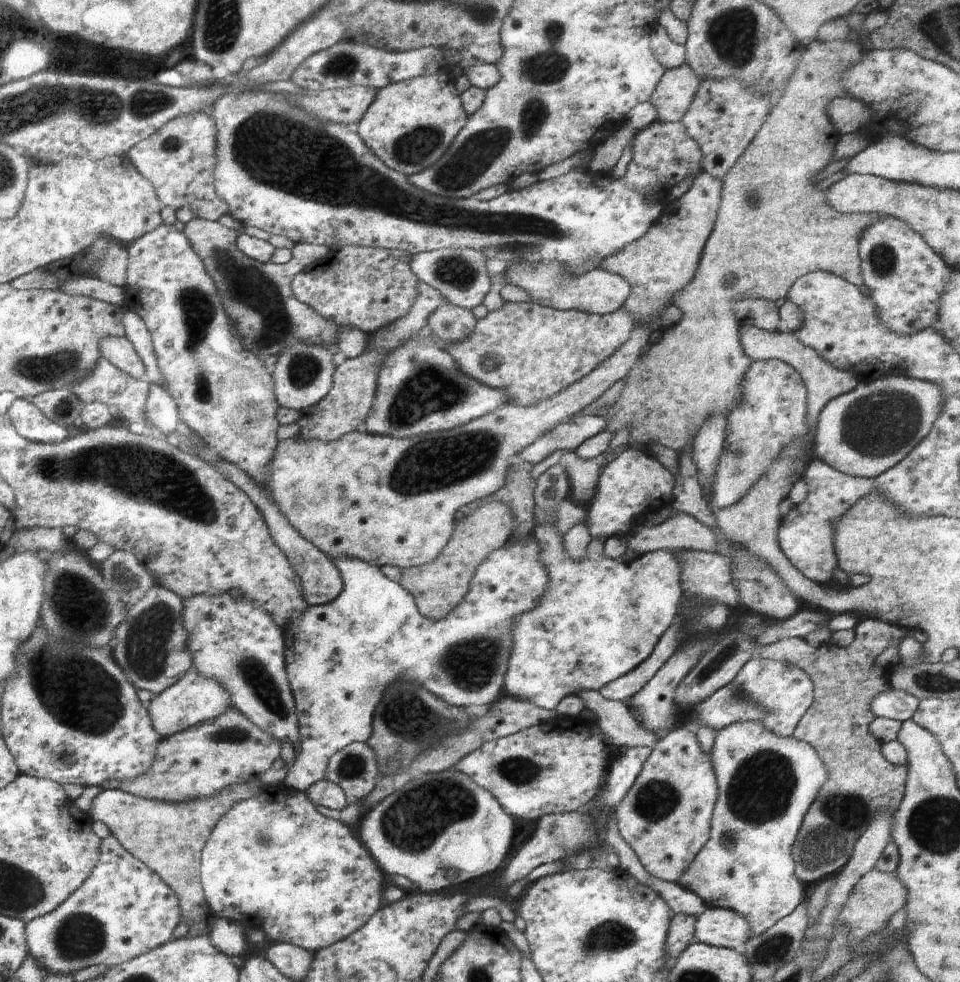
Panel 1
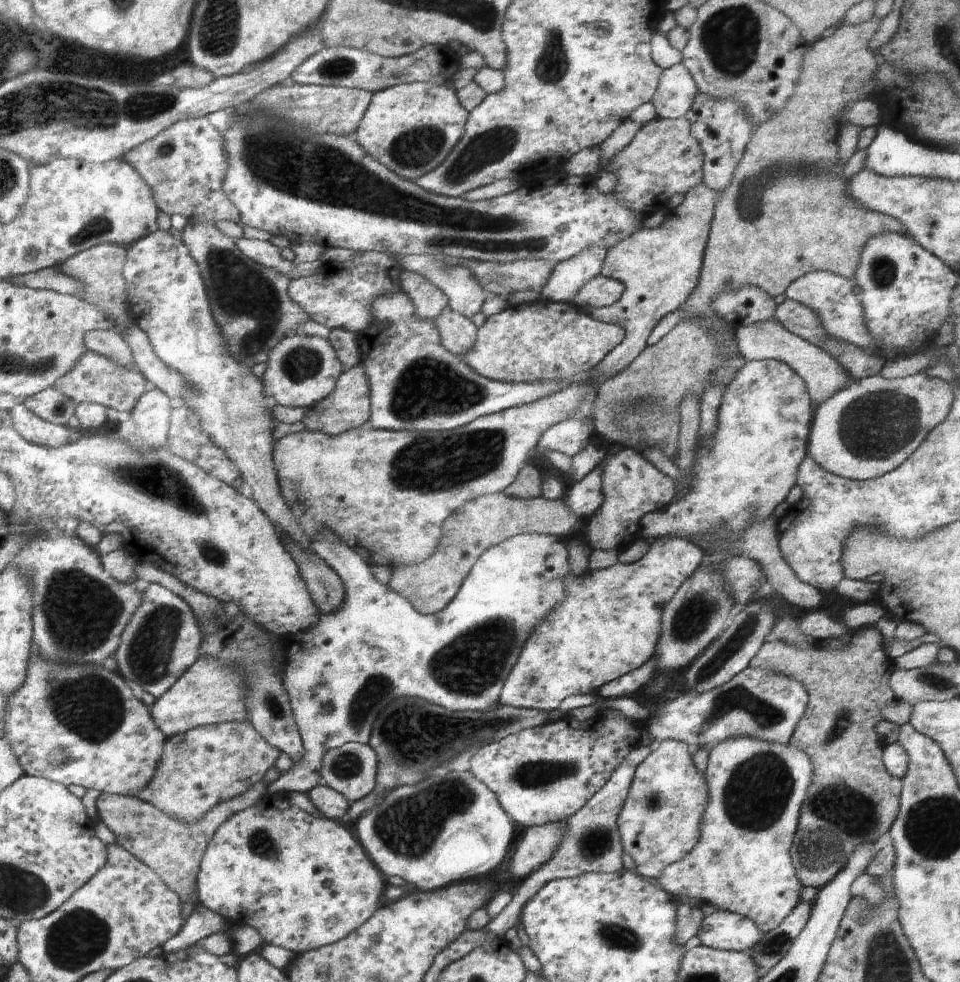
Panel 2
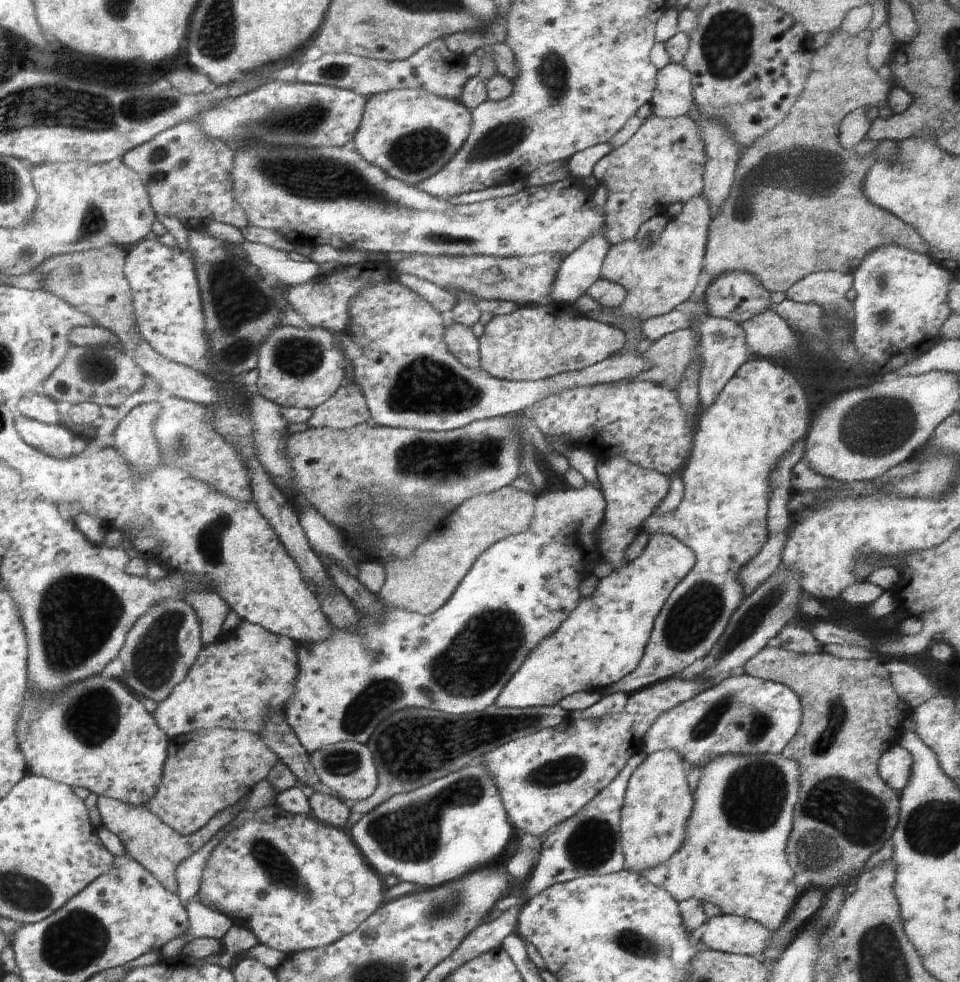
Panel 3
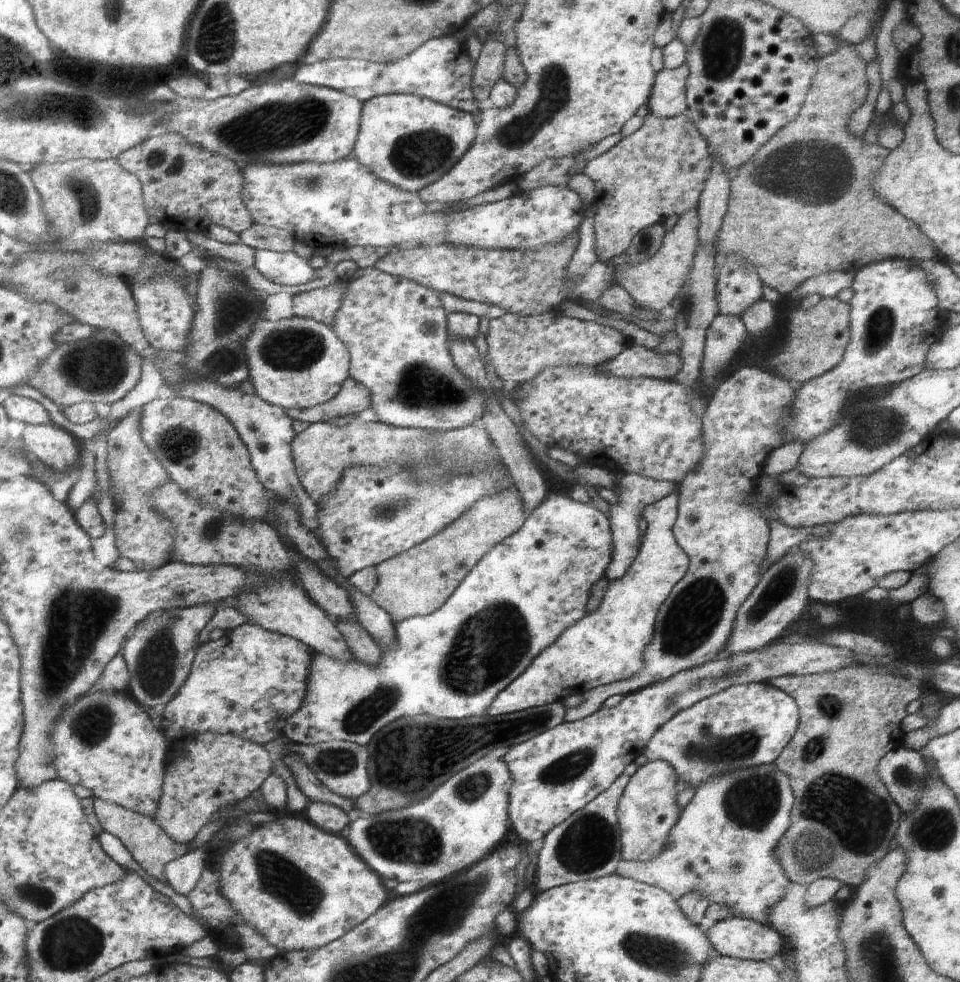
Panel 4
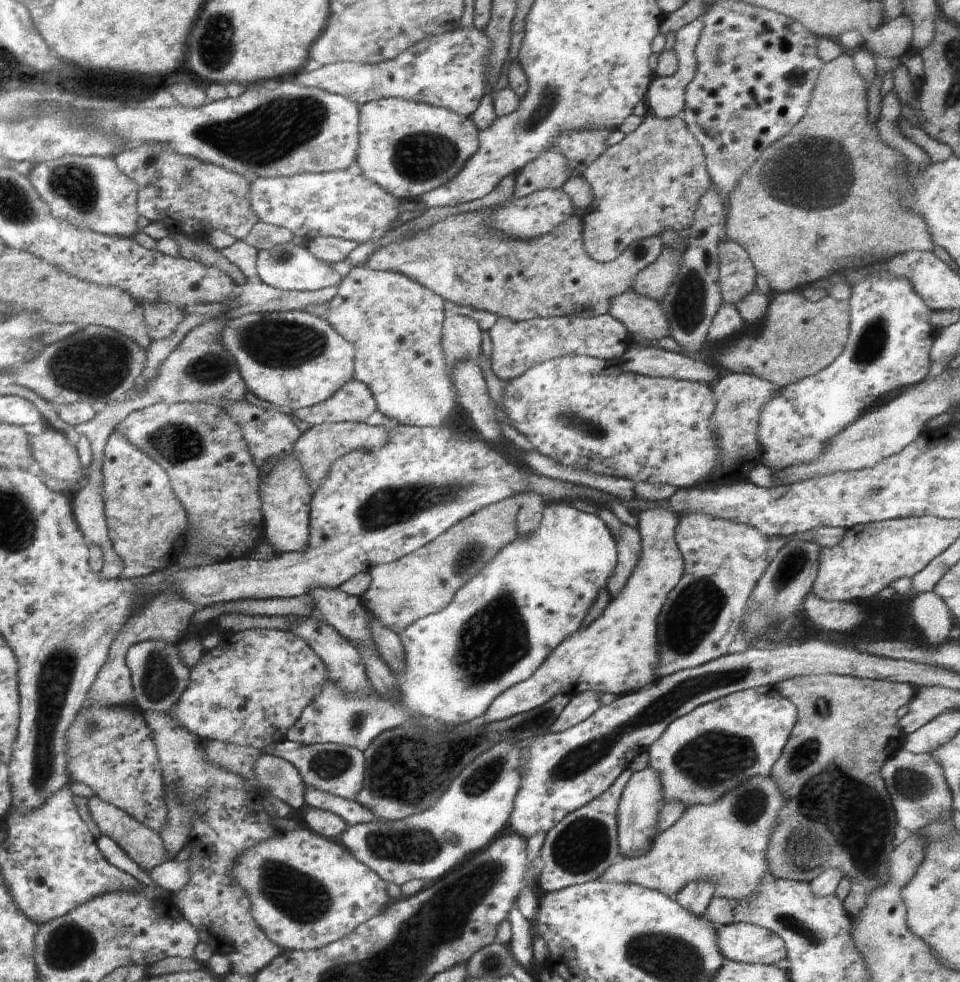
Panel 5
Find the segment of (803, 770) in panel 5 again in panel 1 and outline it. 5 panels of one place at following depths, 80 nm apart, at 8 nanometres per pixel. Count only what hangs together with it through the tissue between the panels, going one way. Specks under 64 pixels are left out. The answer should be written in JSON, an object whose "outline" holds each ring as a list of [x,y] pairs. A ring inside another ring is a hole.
{"outline":[[[864,618],[860,620],[860,622],[855,626],[855,638],[852,642],[845,647],[839,647],[838,645],[832,644],[831,642],[822,643],[820,646],[810,646],[810,643],[807,643],[804,639],[798,637],[786,637],[775,640],[773,643],[768,643],[759,648],[758,652],[756,652],[756,658],[760,659],[773,659],[774,661],[783,661],[784,663],[788,663],[789,665],[794,665],[800,667],[800,670],[805,670],[806,674],[811,678],[814,687],[814,700],[810,705],[810,708],[806,710],[804,716],[798,721],[798,726],[794,729],[793,737],[798,739],[799,741],[807,742],[810,746],[814,747],[816,754],[820,757],[820,760],[823,760],[824,766],[827,768],[827,779],[825,783],[821,786],[821,789],[817,792],[817,797],[814,798],[814,802],[811,804],[811,807],[806,811],[804,815],[798,836],[796,837],[796,842],[794,842],[792,847],[792,858],[795,862],[795,874],[797,877],[806,885],[812,886],[827,877],[832,877],[838,874],[843,870],[844,866],[853,853],[854,845],[858,838],[861,837],[861,834],[867,830],[869,824],[874,820],[874,818],[883,811],[887,811],[888,813],[894,813],[898,808],[898,805],[901,803],[903,799],[903,794],[905,793],[905,782],[907,777],[907,764],[906,765],[893,765],[888,762],[881,753],[881,743],[877,738],[874,738],[872,734],[870,734],[869,726],[870,723],[876,718],[875,714],[871,711],[870,703],[873,701],[875,696],[879,694],[885,693],[891,689],[890,686],[890,673],[893,668],[883,667],[876,665],[876,658],[878,658],[879,654],[882,654],[886,647],[893,643],[899,644],[904,636],[905,630],[897,625],[892,625],[890,623],[885,623],[880,619],[872,619],[872,618]]]}

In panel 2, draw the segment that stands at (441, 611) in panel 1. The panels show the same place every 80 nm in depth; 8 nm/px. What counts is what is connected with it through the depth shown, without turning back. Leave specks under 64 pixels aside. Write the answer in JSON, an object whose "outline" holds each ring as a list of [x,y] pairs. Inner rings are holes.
{"outline":[[[502,493],[490,494],[466,502],[445,522],[445,536],[441,546],[426,562],[393,568],[389,586],[408,598],[422,615],[441,613],[461,592],[477,562],[486,550],[520,534],[550,534],[560,537],[570,535],[570,530],[583,527],[583,519],[566,508],[564,500],[538,497],[526,502]]]}

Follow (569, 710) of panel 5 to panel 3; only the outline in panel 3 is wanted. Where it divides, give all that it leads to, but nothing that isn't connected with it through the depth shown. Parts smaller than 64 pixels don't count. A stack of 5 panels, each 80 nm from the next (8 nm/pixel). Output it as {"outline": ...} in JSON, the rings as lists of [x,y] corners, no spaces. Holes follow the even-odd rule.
{"outline":[[[753,356],[742,364],[729,384],[718,394],[714,404],[700,412],[695,424],[693,450],[690,450],[689,460],[680,473],[684,482],[682,502],[670,514],[650,514],[642,527],[648,536],[664,532],[690,546],[696,552],[696,564],[672,590],[657,615],[641,664],[628,677],[608,686],[612,693],[622,692],[630,696],[642,688],[666,681],[696,660],[705,658],[717,645],[734,612],[746,598],[738,574],[770,537],[770,472],[774,466],[778,466],[778,462],[782,462],[782,456],[798,440],[805,440],[810,422],[809,405],[803,388],[790,370],[779,366],[774,360]]]}

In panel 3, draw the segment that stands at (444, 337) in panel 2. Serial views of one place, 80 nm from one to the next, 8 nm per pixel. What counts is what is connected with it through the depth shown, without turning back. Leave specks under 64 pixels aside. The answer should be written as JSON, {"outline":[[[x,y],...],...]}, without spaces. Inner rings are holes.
{"outline":[[[457,323],[446,327],[445,343],[458,362],[462,362],[472,370],[479,370],[479,342],[474,336],[472,328],[466,328],[464,324]]]}

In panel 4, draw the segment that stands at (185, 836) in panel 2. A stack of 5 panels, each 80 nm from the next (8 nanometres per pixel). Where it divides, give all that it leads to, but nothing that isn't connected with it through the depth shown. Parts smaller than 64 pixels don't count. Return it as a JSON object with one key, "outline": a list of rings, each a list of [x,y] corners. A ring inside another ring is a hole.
{"outline":[[[93,797],[94,812],[98,822],[107,833],[114,835],[127,848],[132,858],[152,877],[166,883],[164,867],[174,859],[186,854],[187,845],[176,842],[155,819],[126,810],[116,803]]]}

